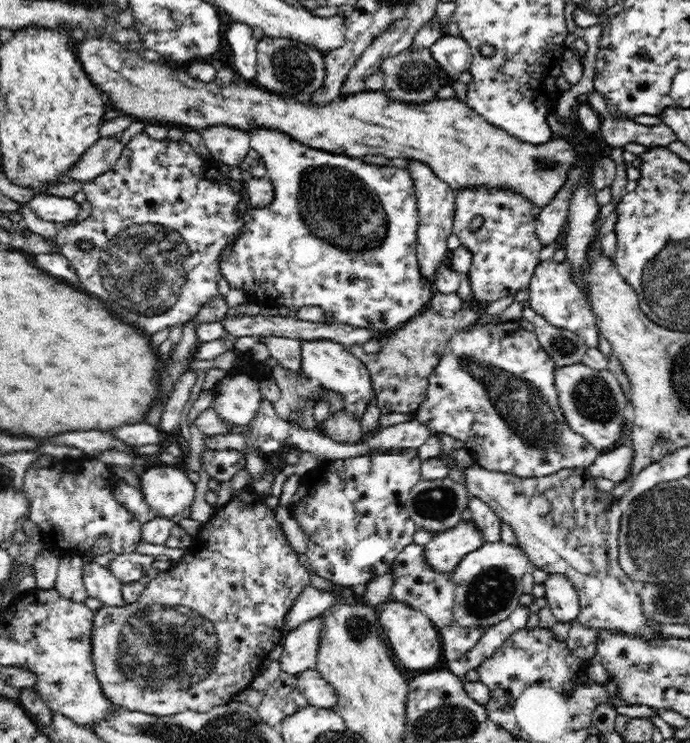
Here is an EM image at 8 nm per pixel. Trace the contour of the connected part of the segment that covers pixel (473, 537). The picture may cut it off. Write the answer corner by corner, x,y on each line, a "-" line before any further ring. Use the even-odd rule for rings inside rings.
463,519
458,522
454,528
435,533
432,540
428,544
423,545
424,555
428,565
438,573
452,574
456,566
462,561
464,555
478,550
484,544
484,537
482,531
478,529
473,520
464,521

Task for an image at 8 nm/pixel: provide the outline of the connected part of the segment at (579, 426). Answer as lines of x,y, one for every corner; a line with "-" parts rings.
584,363
561,366
554,372
554,384
562,413
572,431
581,434
594,448
606,452
622,438
627,422
628,396
619,380
607,368
594,370

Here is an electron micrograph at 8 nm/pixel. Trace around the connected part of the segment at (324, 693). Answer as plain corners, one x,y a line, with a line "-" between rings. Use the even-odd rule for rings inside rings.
315,668
299,672
295,677
295,688
302,693
307,705
332,709
338,704
336,690

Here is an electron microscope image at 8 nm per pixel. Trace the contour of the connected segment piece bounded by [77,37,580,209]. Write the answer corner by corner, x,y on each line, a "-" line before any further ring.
81,38
77,42
77,58
80,58
81,65
84,66
86,75
92,79
94,87
106,98
109,109
118,110
134,120
198,132
210,126
223,124
245,130
250,134
252,127
266,126
270,130
280,130
288,134
288,137
298,141
300,145
340,156
350,158
385,156
388,160
402,158
422,162
455,191
470,188
510,189
510,192
518,193
518,196
526,198
526,201
532,202
540,209
552,204
557,190
564,188
566,180
569,180
570,170
566,166
572,166
574,162
580,160
578,152
574,150
574,144
568,144
565,139
553,139
542,145
521,142
507,134
502,127
489,124
464,101
457,98
412,106
404,102
392,102
381,90
376,92
370,90
358,92
354,96
336,98
334,102
324,106
313,106
310,102
298,102
294,97
283,97
241,79
228,86
220,86
214,81
206,84
188,75
185,68
150,61
137,51
126,49
118,41
110,39

